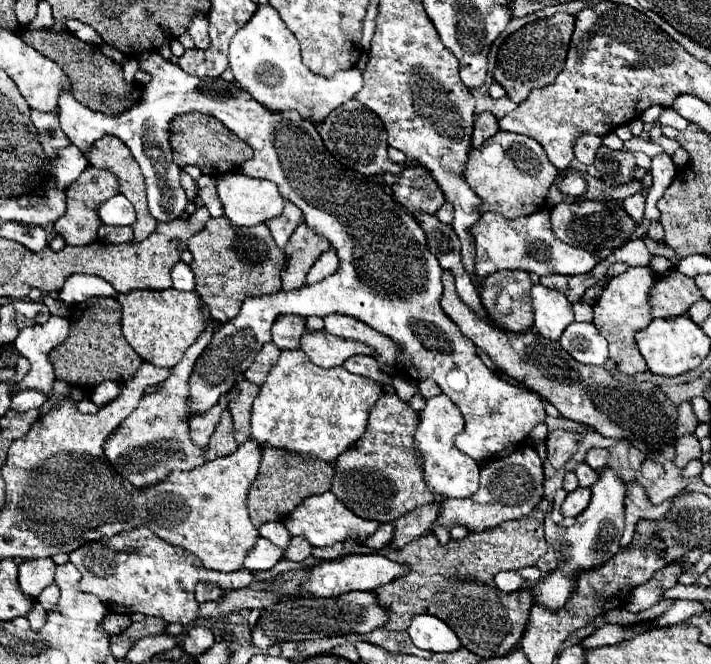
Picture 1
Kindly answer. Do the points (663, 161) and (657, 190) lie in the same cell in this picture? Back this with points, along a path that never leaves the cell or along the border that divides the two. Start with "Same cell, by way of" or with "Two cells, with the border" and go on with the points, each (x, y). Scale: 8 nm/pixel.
Same cell, by way of (657, 173)

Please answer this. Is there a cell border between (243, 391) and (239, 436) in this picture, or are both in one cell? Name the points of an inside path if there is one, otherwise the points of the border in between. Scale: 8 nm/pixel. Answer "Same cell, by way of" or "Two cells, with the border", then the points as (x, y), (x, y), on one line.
Same cell, by way of (244, 414)

